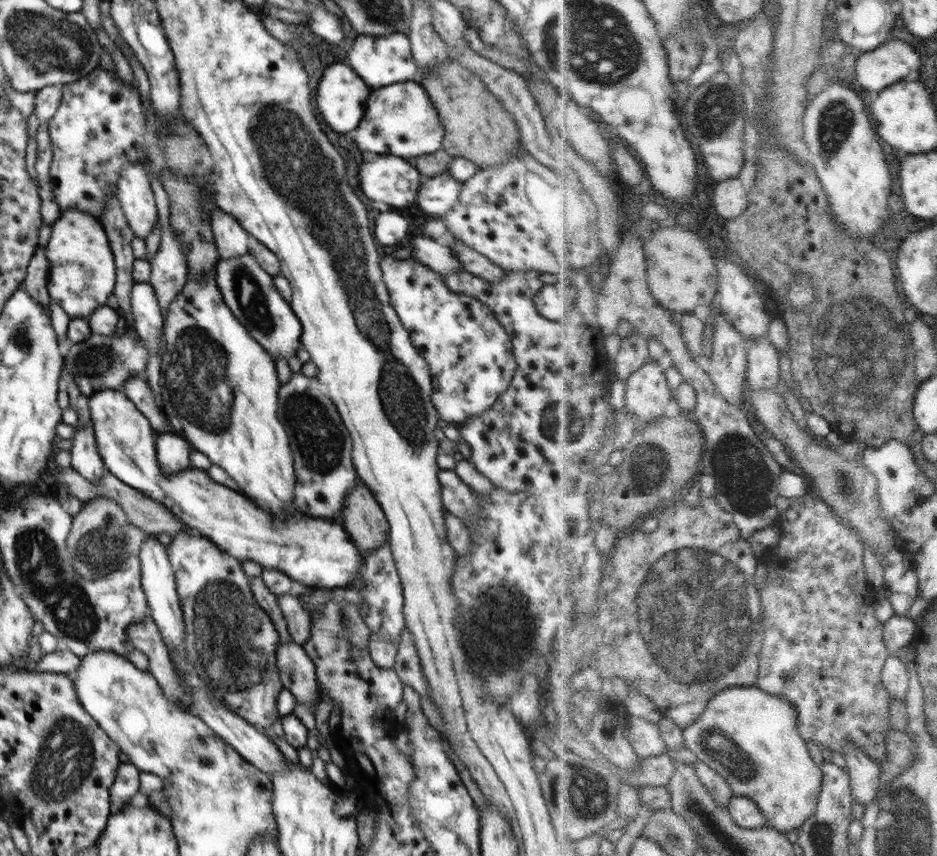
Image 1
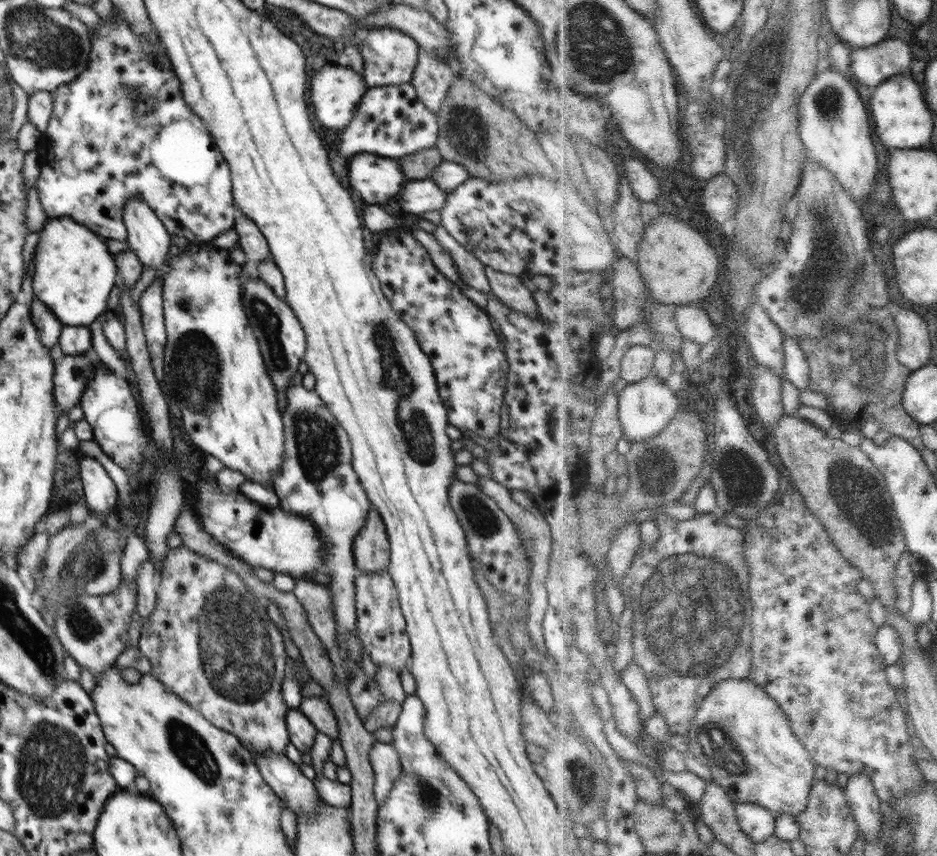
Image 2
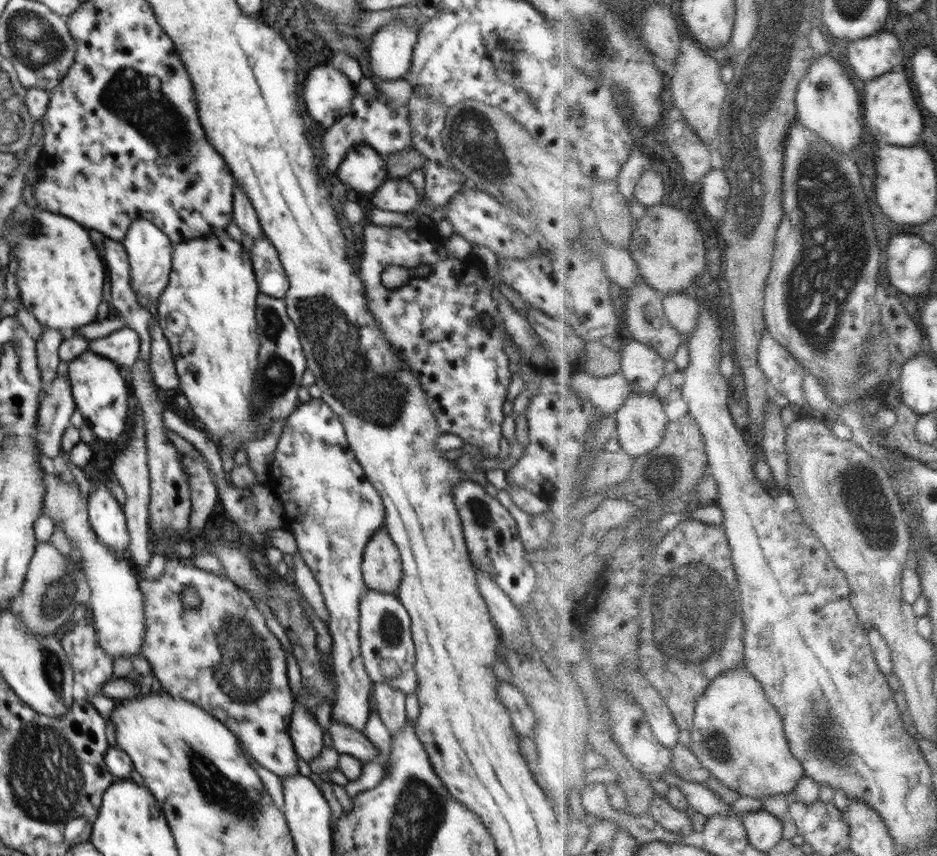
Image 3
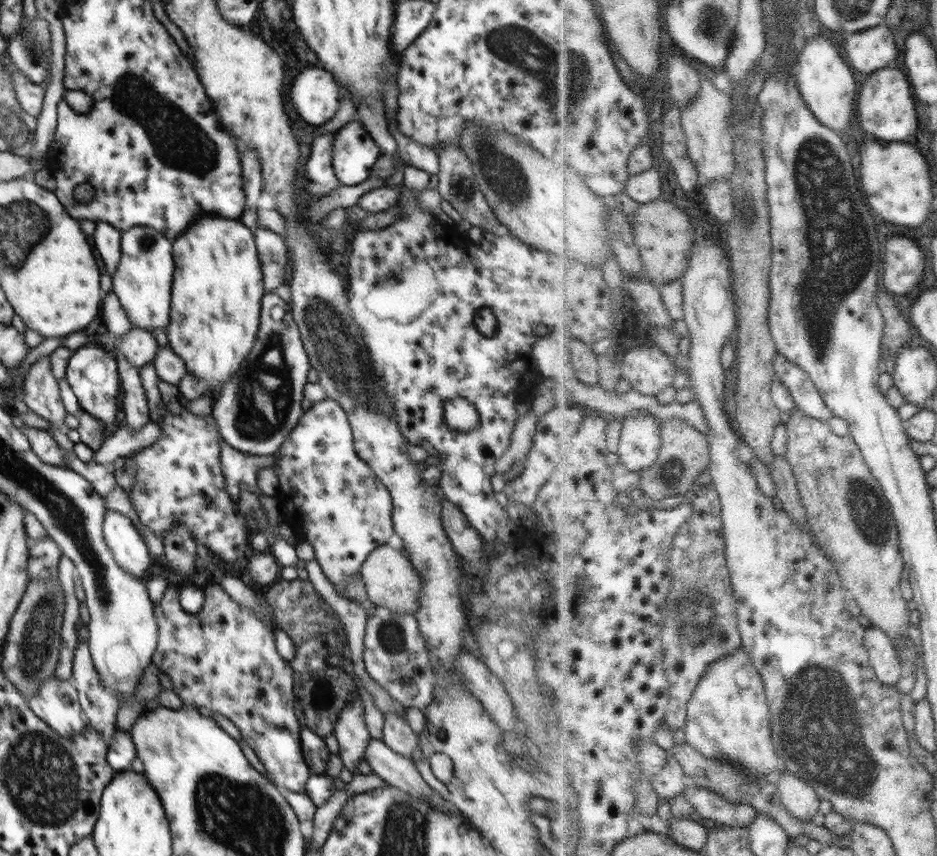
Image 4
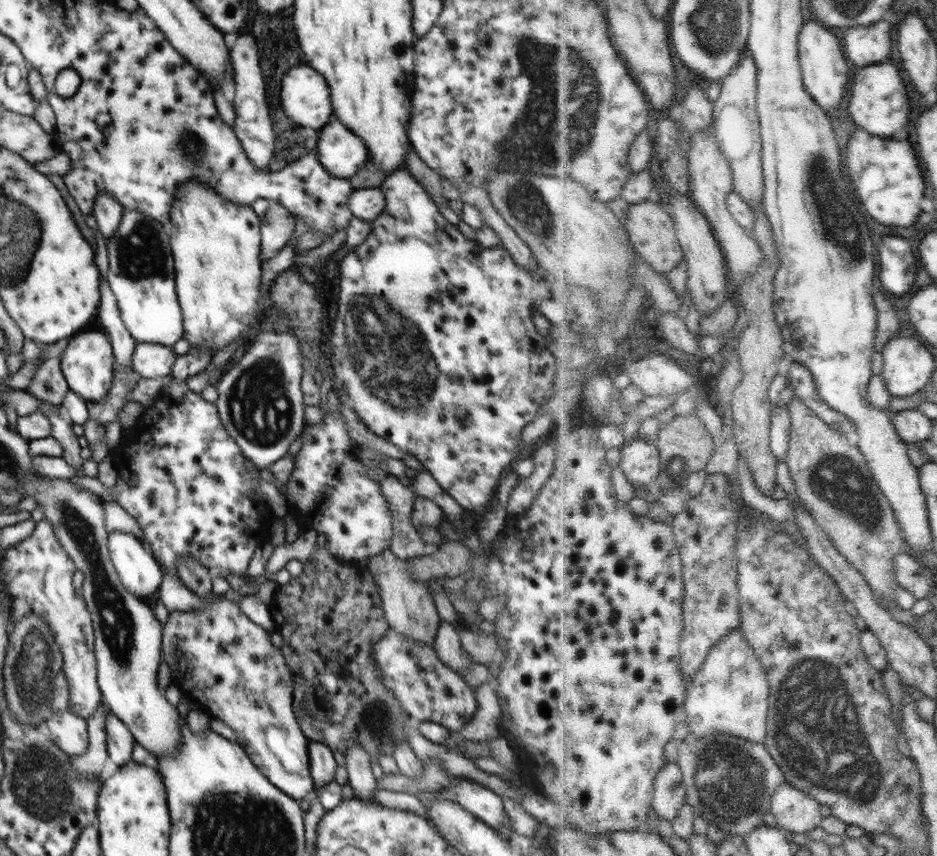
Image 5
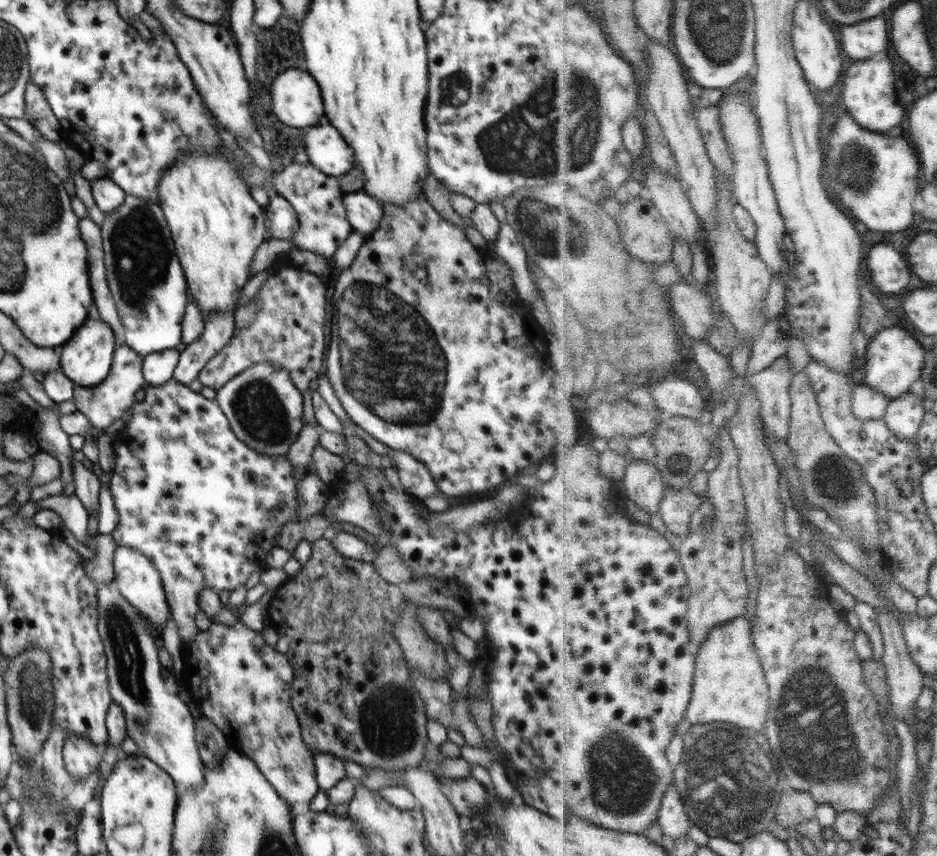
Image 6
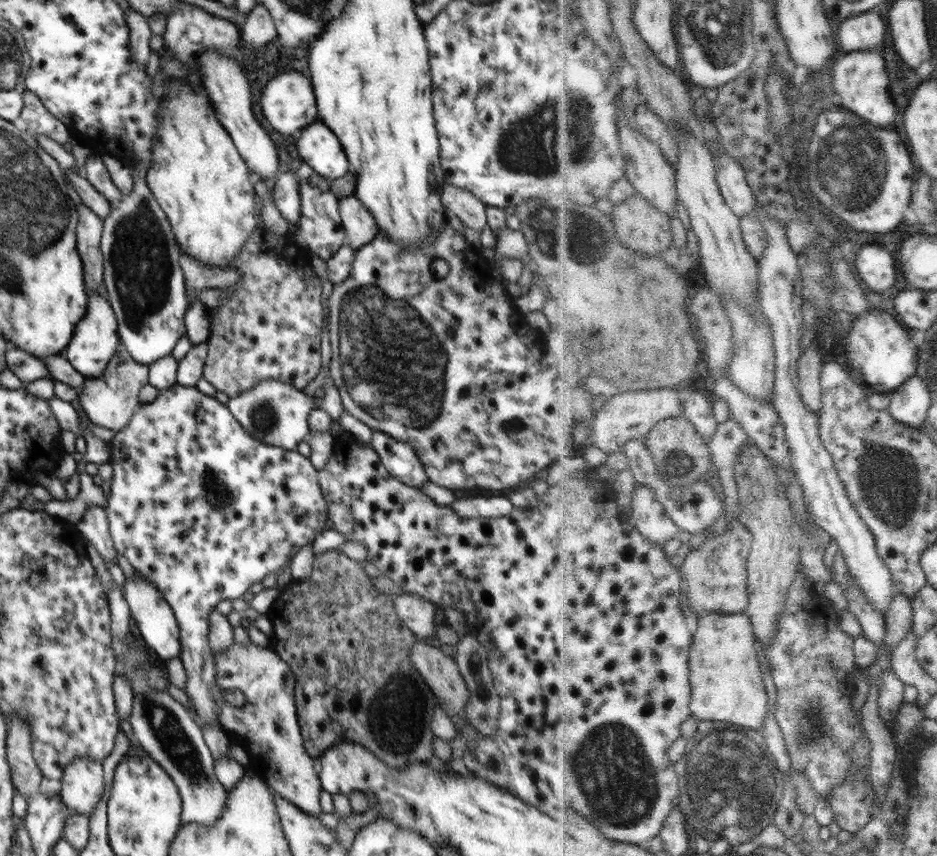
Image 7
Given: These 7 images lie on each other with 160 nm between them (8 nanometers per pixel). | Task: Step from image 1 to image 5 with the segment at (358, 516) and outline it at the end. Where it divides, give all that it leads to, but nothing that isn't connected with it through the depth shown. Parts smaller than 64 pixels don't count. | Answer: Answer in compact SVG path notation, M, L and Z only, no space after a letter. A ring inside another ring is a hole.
M385 548L381 553L368 558L365 563L379 586L382 599L382 610L385 613L389 628L398 634L405 634L417 644L433 646L439 622L435 600L428 585L422 581L410 579L404 559L399 559L391 550Z

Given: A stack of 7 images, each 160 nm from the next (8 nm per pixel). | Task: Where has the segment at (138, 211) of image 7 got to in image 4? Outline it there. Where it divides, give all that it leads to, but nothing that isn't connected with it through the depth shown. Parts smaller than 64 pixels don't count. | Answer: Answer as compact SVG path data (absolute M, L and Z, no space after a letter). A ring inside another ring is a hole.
M133 226L121 233L121 259L113 274L113 291L132 326L166 331L175 269L172 249L173 242L149 226Z

